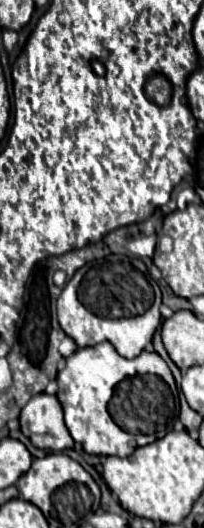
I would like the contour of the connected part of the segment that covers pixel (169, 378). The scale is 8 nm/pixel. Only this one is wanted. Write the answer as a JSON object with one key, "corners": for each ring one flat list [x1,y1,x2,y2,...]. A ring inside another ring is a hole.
{"corners":[[98,343,94,347,78,349,74,355,66,359,64,369,56,377,58,381,58,401,64,409,64,419,70,435,82,449,90,455,114,455,128,457,136,447,148,445,166,435,170,429,172,417,176,421,176,413,180,411,179,389,168,365,162,361,158,353,142,351,134,359,126,359,118,355,118,351,108,343]]}

